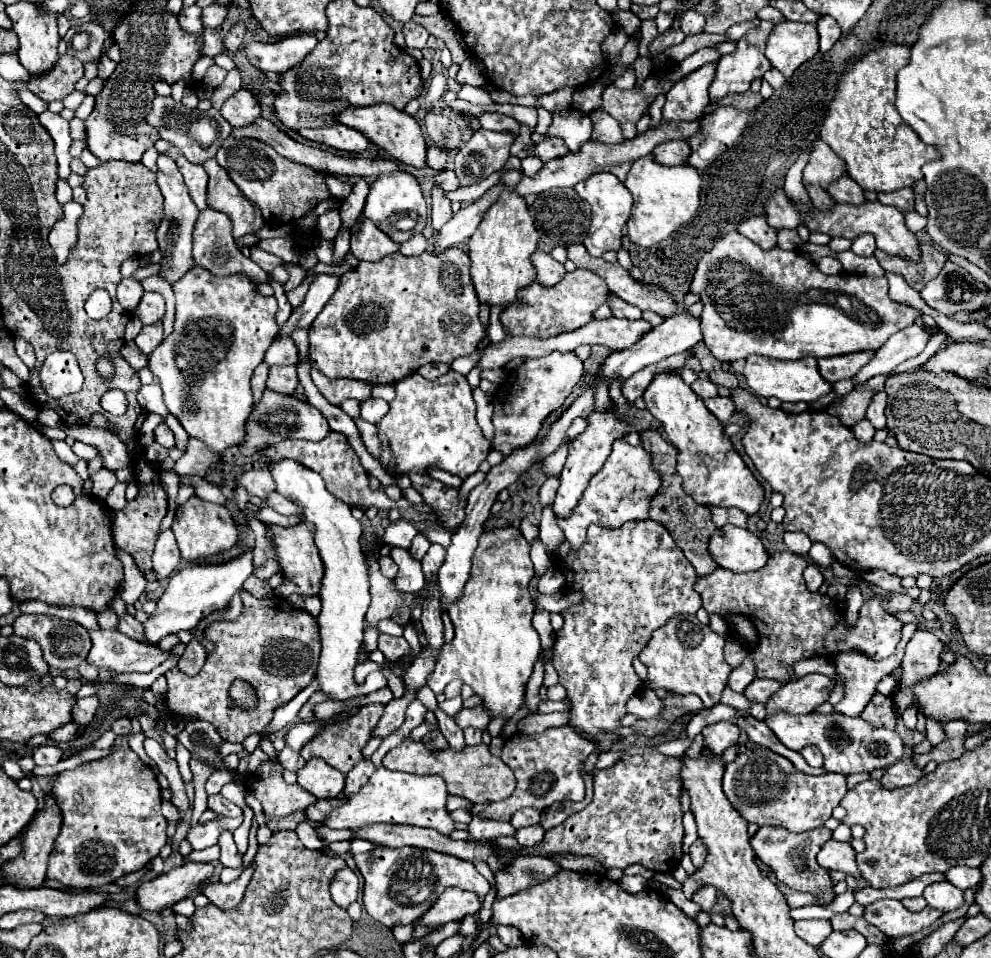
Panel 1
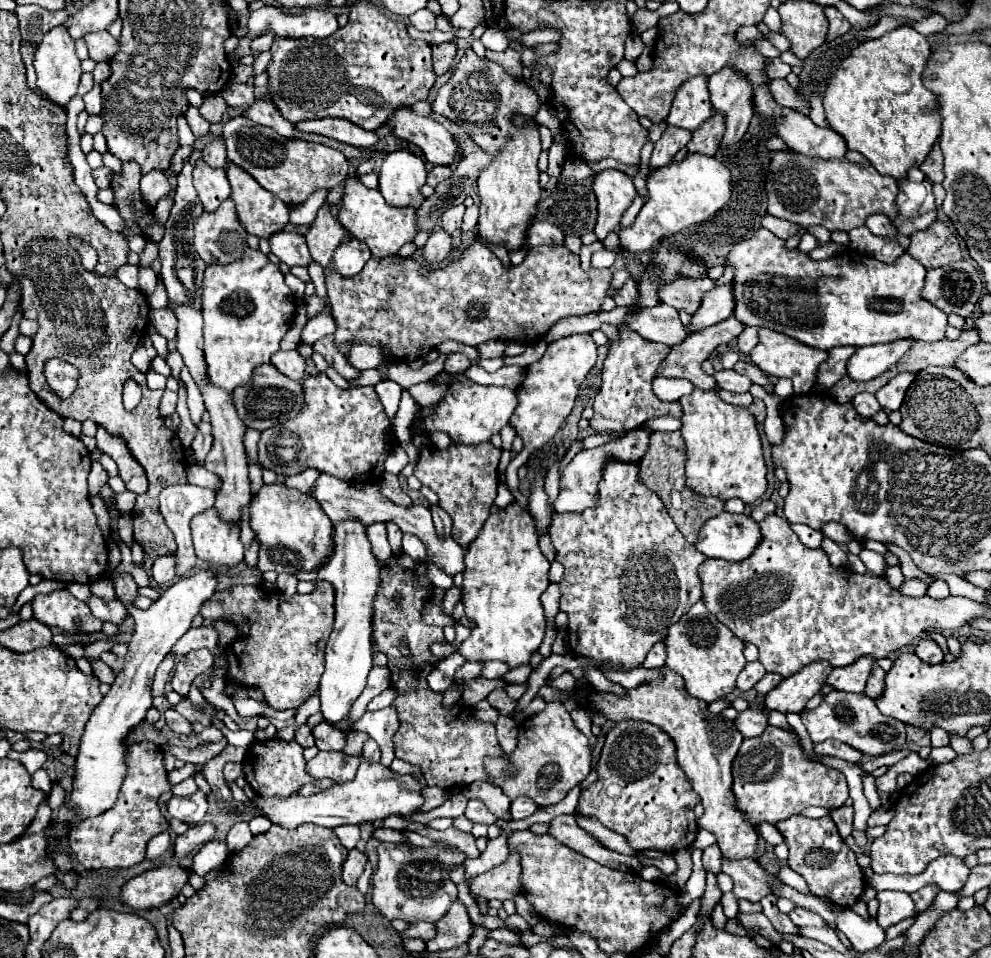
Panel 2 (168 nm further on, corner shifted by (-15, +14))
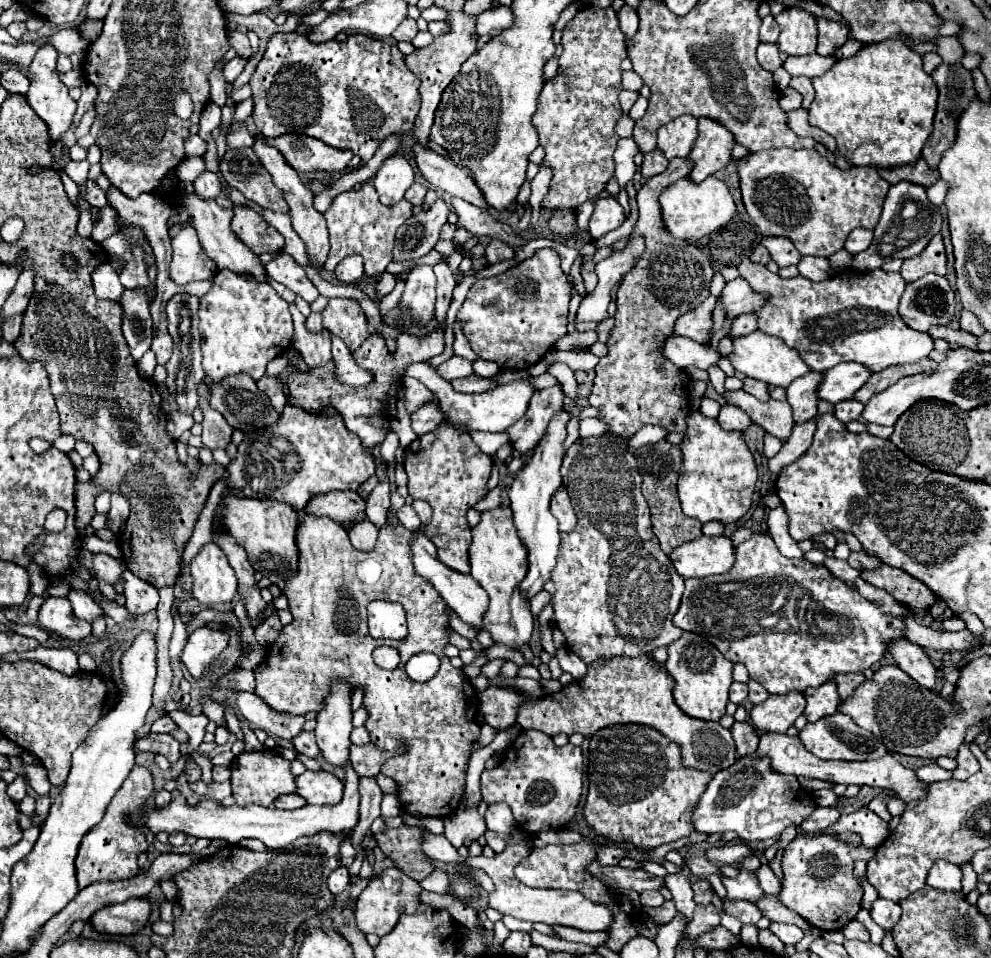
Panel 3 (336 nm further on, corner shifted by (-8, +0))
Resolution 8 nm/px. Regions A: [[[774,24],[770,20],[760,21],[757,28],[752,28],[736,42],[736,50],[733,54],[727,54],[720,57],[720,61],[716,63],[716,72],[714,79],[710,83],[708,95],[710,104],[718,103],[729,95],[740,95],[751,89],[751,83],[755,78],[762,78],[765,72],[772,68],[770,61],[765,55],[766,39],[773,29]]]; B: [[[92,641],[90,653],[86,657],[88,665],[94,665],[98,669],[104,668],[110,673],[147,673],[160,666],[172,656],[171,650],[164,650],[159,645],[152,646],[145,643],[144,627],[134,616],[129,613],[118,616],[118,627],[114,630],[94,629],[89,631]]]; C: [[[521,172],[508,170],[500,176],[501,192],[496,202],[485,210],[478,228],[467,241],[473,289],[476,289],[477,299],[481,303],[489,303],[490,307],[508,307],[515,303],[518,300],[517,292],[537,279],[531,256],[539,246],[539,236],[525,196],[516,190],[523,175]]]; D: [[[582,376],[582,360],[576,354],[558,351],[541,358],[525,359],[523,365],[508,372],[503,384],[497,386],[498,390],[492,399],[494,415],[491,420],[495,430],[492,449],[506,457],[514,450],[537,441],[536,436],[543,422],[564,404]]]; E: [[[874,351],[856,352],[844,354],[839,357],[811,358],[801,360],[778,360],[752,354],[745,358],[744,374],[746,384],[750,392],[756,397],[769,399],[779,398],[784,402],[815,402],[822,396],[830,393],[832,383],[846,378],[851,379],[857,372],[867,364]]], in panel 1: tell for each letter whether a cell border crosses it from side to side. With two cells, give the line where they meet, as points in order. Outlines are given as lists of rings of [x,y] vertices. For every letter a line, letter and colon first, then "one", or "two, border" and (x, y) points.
A: one
B: two, border (116, 629), (130, 637), (144, 643)
C: one
D: one
E: two, border (817, 359), (817, 370), (831, 383)

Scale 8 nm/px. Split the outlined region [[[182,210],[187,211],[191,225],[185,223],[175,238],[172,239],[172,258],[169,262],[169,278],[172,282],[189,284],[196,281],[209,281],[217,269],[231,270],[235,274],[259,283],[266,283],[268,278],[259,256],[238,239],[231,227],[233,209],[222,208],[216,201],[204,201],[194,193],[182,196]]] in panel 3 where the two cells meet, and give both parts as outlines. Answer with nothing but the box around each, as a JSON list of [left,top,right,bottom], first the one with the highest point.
[[181,193,267,283],[169,223,216,285]]

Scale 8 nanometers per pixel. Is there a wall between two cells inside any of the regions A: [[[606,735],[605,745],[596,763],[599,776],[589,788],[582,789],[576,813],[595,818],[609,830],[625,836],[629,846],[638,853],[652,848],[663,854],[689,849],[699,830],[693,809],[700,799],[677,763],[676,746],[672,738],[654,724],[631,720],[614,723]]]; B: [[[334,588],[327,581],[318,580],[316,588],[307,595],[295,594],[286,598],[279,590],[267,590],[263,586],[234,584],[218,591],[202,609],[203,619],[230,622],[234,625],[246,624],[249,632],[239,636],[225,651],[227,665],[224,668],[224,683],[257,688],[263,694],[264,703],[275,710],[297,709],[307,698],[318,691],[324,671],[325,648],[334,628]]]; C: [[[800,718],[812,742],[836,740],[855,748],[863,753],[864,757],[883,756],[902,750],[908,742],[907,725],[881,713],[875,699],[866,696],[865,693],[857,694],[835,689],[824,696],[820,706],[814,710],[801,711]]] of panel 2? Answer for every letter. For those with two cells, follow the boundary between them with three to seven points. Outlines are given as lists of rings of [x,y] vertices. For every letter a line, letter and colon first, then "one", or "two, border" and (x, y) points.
A: one
B: one
C: one

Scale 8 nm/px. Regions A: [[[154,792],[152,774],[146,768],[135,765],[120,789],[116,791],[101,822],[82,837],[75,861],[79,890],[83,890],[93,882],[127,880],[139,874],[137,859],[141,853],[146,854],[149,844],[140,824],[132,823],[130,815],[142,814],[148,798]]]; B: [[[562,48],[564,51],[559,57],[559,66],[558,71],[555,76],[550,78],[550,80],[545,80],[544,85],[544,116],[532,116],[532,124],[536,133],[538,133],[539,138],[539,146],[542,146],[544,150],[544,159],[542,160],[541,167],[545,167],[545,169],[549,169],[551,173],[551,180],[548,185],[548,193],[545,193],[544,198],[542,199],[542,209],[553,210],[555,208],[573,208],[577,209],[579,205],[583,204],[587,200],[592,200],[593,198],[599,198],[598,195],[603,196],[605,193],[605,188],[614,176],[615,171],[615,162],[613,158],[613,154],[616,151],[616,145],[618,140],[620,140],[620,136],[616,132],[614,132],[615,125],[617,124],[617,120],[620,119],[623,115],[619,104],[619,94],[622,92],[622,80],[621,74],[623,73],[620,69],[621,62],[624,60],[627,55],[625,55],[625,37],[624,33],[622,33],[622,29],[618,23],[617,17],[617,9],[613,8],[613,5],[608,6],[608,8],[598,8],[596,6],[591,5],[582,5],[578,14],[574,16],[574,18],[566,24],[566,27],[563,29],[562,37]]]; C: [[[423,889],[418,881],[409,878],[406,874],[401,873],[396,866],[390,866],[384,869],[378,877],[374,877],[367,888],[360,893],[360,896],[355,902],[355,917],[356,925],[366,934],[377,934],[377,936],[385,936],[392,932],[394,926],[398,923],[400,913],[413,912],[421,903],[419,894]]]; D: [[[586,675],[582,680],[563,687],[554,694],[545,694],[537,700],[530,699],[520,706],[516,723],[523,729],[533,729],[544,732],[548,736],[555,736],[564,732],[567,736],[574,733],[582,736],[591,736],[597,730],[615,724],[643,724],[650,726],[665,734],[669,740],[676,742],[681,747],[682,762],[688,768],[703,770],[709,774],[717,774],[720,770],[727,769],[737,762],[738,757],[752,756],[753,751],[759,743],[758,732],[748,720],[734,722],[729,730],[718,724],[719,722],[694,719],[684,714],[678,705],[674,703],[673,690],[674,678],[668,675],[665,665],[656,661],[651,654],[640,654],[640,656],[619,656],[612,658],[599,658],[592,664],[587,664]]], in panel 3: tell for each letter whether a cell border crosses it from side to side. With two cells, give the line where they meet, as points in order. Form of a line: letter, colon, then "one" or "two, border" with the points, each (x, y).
A: one
B: one
C: one
D: two, border (729, 729), (735, 752), (738, 756)

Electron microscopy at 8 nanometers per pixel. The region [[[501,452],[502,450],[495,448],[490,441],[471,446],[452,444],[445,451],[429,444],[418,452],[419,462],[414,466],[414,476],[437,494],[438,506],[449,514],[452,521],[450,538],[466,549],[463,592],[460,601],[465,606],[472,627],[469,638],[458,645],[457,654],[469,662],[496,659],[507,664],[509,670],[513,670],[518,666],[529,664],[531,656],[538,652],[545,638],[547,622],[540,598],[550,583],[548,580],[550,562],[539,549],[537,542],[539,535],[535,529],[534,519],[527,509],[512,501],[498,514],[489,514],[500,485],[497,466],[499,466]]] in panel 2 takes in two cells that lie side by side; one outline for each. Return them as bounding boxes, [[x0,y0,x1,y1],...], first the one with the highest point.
[[414,442,502,547],[456,501,550,670]]

